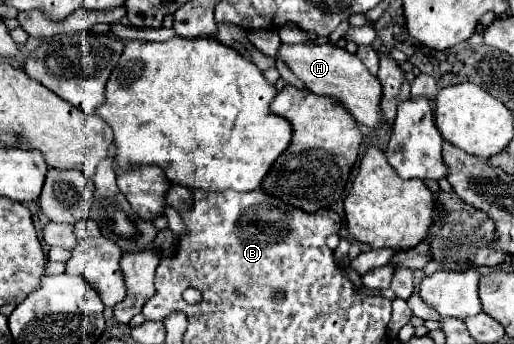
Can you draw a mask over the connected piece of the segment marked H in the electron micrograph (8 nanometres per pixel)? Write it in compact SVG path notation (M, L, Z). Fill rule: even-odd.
M288 45L278 47L278 59L282 59L290 71L306 85L306 89L320 97L332 97L340 107L344 107L358 123L366 127L380 127L382 115L378 115L378 103L382 97L382 87L378 79L366 69L366 65L350 55L346 49L328 45Z

